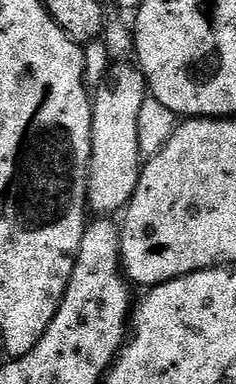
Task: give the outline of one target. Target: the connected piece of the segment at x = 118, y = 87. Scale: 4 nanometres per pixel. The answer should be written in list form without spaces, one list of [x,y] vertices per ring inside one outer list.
[[[130,62],[111,63],[103,84],[93,93],[92,158],[88,182],[91,213],[121,213],[134,196],[144,163],[140,150],[140,106],[144,106],[147,98],[142,70]]]

